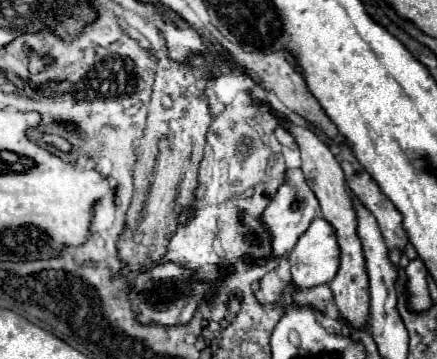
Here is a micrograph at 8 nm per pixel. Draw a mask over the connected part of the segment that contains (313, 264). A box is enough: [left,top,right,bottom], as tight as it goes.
[288,218,340,290]

